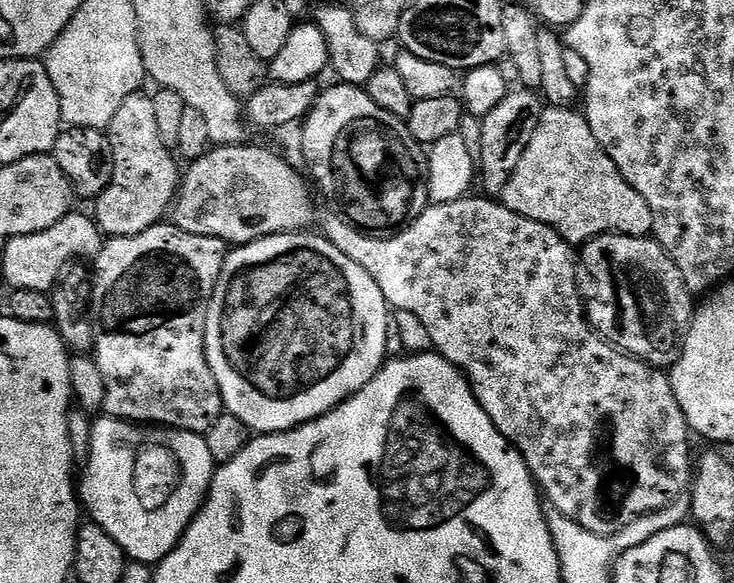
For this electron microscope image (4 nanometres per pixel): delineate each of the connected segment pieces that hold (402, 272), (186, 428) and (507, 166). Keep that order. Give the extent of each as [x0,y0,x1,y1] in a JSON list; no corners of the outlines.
[[322,194,694,536],[90,222,226,434],[478,91,545,198]]

